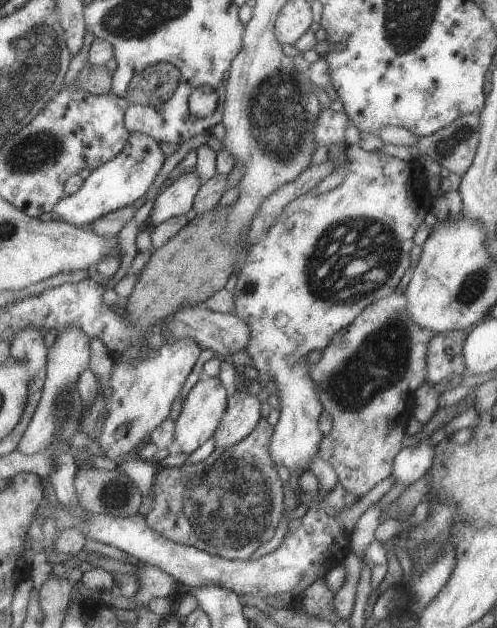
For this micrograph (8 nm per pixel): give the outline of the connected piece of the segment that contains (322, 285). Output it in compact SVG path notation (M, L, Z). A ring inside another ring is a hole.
M348 145L345 154L348 167L338 186L318 195L306 192L292 199L272 221L266 233L248 247L232 291L233 314L248 327L250 337L244 352L256 371L267 374L276 385L279 418L268 445L270 459L289 472L302 471L303 479L308 478L305 470L317 455L318 443L324 436L318 431L322 405L308 375L310 371L296 365L311 351L326 347L332 335L346 327L362 309L396 289L410 265L410 248L414 245L412 237L423 223L433 200L425 185L423 168L415 160L403 161L381 151L367 152L354 145ZM332 243L340 243L340 251L326 251ZM374 266L384 273L376 275L376 281L360 281L360 274Z

